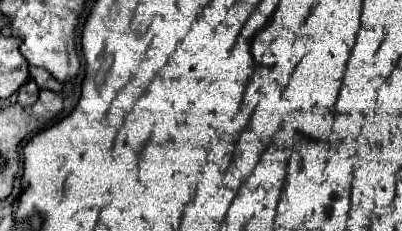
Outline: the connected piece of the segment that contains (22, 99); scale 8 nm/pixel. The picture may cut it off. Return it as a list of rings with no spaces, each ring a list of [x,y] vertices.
[[[28,80],[20,90],[18,90],[18,104],[22,106],[32,106],[38,100],[38,86],[34,80]]]

